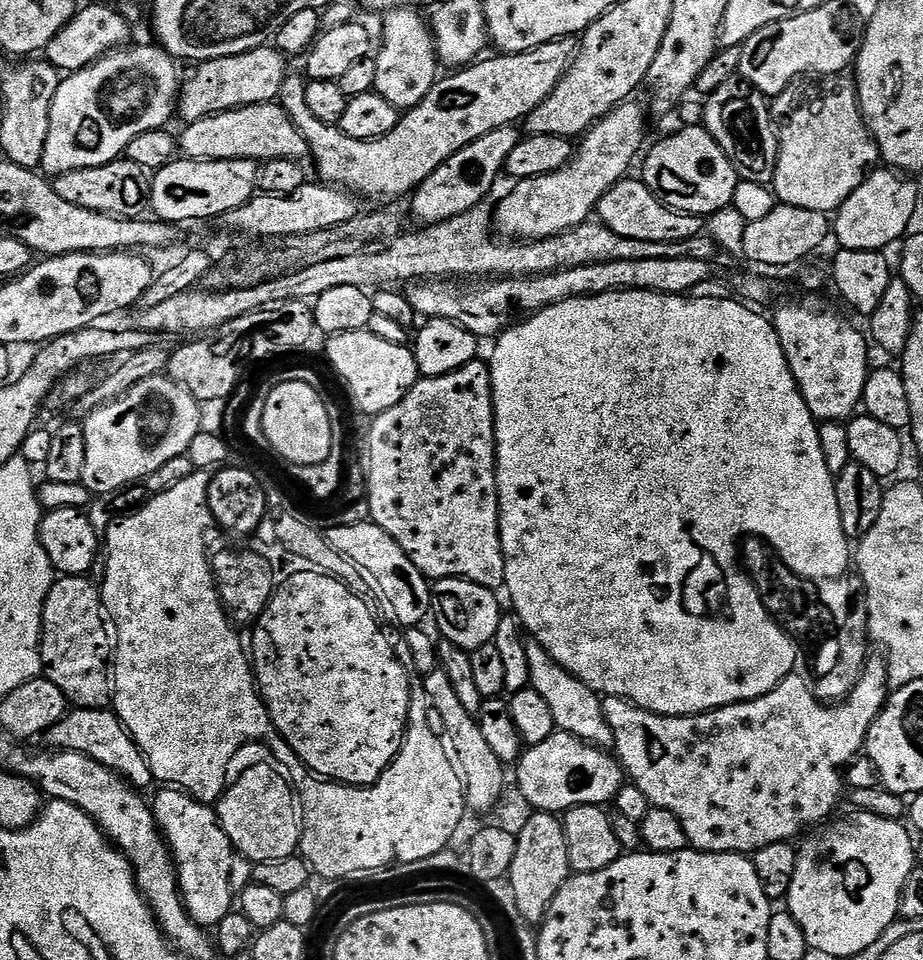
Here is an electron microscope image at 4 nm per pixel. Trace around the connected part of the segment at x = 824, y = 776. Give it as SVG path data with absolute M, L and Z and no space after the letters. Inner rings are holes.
M869 655L868 663L864 666L864 673L854 686L851 696L839 702L825 702L818 699L812 692L811 683L803 680L799 674L787 676L781 684L770 694L762 694L762 698L754 698L750 702L722 706L713 712L703 712L697 716L659 716L645 708L639 708L637 704L631 704L629 700L623 700L621 696L604 696L603 707L606 722L614 734L614 755L620 761L620 767L624 769L627 779L646 794L646 798L652 803L653 808L670 810L678 822L682 822L682 830L686 830L686 838L689 845L698 852L738 852L741 854L754 854L762 850L762 846L774 846L774 842L792 842L799 832L807 833L811 824L820 826L829 819L828 816L840 804L840 795L846 792L846 769L857 756L865 751L870 734L870 726L878 718L878 714L888 703L890 685L888 683L888 662L883 655Z

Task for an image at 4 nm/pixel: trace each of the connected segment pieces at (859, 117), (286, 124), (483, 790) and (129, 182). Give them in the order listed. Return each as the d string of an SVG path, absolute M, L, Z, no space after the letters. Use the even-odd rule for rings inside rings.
M837 74L834 76L821 76L819 78L797 78L786 86L786 90L781 96L775 97L771 101L772 119L776 122L776 130L780 134L780 153L778 154L778 166L776 167L776 178L774 181L774 191L776 199L781 204L790 206L802 206L802 210L818 210L825 214L835 213L836 209L862 186L862 182L881 163L880 147L876 144L876 139L870 134L868 123L864 121L864 115L860 109L860 95L856 93L856 82L851 75Z
M279 103L255 104L235 108L191 121L178 144L181 153L191 160L255 160L267 162L278 158L303 161L309 155L309 144L296 123Z
M437 668L424 679L424 689L427 692L429 705L433 708L442 722L441 740L447 757L455 763L461 773L465 788L465 803L467 807L478 812L493 811L501 801L504 790L505 767L495 757L491 747L487 745L473 713L468 712L459 701L454 686L450 683L444 671Z
M121 158L106 166L94 166L67 172L51 181L52 189L70 206L82 206L111 216L140 218L149 211L152 199L152 176L150 172L132 160Z

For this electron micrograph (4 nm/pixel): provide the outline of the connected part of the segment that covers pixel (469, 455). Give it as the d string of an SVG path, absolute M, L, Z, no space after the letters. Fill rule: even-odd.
M477 358L445 376L425 376L417 379L411 388L398 402L398 406L390 406L390 410L380 413L371 421L372 429L368 432L368 493L366 499L370 506L371 523L382 526L402 550L418 566L418 570L427 576L429 581L469 580L483 588L500 590L504 588L506 570L504 555L500 541L500 499L498 498L498 482L496 481L496 423L494 422L494 406L492 405L492 369L483 359Z

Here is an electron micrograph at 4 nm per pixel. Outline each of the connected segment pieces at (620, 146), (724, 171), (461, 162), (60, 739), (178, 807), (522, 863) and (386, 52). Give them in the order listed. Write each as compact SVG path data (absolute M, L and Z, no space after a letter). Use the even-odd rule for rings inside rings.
M629 98L619 104L604 119L584 133L574 155L559 172L534 176L530 180L513 183L512 193L504 196L494 208L494 228L501 237L516 242L545 240L585 223L597 211L600 199L617 182L625 179L632 163L645 151L644 108Z
M684 126L679 130L681 132L647 149L643 157L643 182L662 203L674 211L689 212L701 218L712 217L732 203L738 183L736 168L707 128Z
M516 126L499 128L470 142L470 146L458 150L458 154L442 162L442 166L438 166L434 174L427 176L410 196L412 216L417 220L417 225L427 226L446 222L458 214L466 214L466 210L474 206L485 203L489 199L488 195L491 194L500 172L502 176L505 171L510 150L514 150L514 146L518 146L522 138L522 132L518 129L519 127Z
M73 707L46 733L47 740L49 749L58 752L86 754L86 758L94 758L94 762L102 762L102 766L118 772L127 784L132 785L137 790L153 787L154 781L148 759L144 757L142 750L128 732L128 728L117 718L111 707Z
M171 786L161 787L159 791L150 807L176 863L176 876L180 879L180 895L184 897L184 905L188 907L195 924L205 930L215 929L226 914L234 911L234 893L230 886L230 862L234 849L230 838L226 838L226 830L222 830L213 805L203 804Z
M533 811L532 817L516 834L514 862L510 862L510 870L506 884L512 887L510 903L518 906L522 918L530 926L543 924L546 910L550 910L550 902L554 902L554 894L562 890L562 886L573 875L570 866L570 854L566 854L566 834L564 822L559 815L550 812Z
M394 8L383 17L384 45L381 48L379 45L374 56L378 66L374 91L401 110L417 108L426 94L430 94L438 79L436 41L432 38L432 30L424 14L414 8Z

